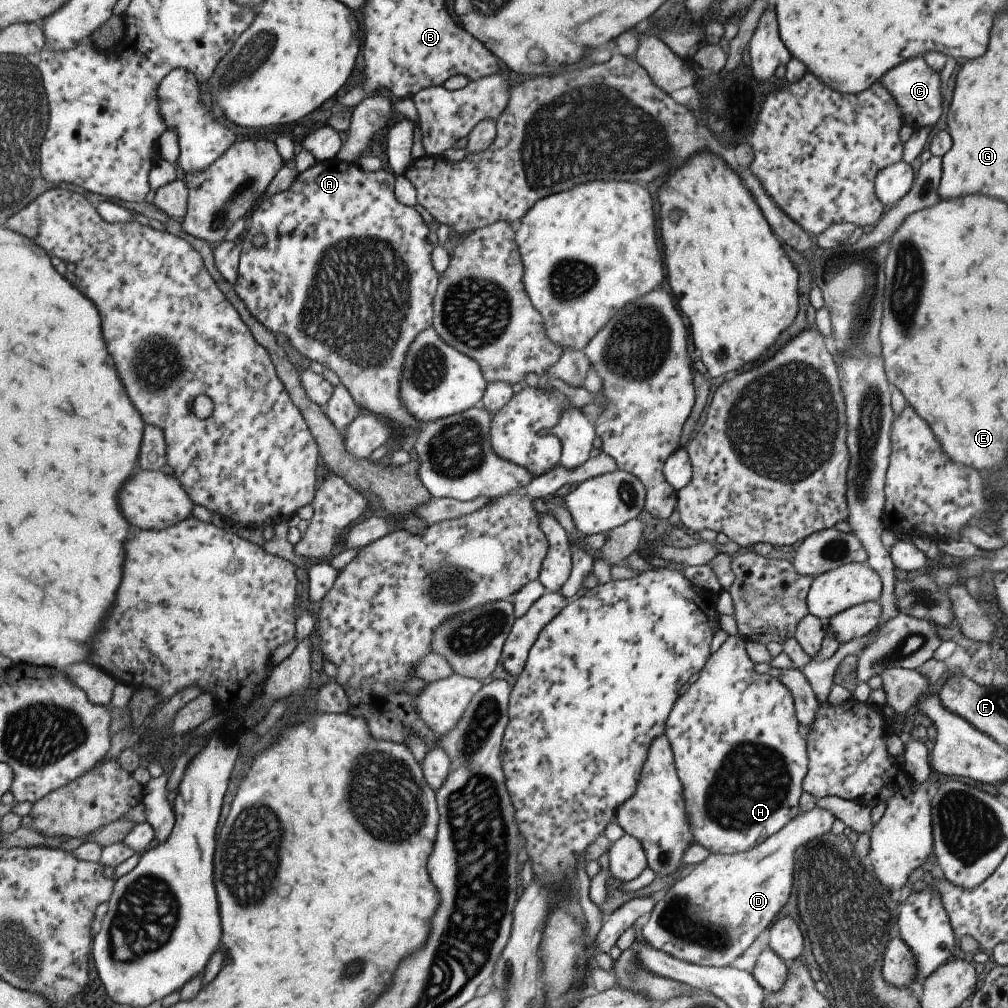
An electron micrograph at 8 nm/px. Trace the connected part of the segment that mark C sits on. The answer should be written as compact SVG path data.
M921 56L903 60L894 68L887 70L880 79L881 86L891 94L893 102L899 108L902 124L914 130L921 127L933 127L942 112L941 83L939 72L933 72Z

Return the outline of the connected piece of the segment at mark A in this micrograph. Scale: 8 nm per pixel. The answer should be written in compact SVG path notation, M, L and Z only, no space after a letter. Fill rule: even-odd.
M339 157L323 163L317 162L307 171L298 173L297 178L286 191L266 196L264 200L261 200L259 208L248 216L248 227L242 234L244 246L240 259L239 279L234 288L256 320L259 320L274 334L283 334L292 347L307 359L335 372L341 383L353 394L357 406L372 414L389 418L395 426L396 437L403 441L415 436L415 432L419 433L420 430L419 420L407 410L407 406L401 400L403 366L405 366L407 352L409 352L413 340L423 330L434 326L434 301L438 296L441 275L435 270L433 260L431 260L431 254L433 254L436 245L429 240L429 226L425 224L423 216L415 208L407 207L398 202L396 196L397 180L394 172L387 172L387 170L382 169L376 172L367 172L354 162L343 161ZM257 234L266 237L266 242L261 248L253 246L253 238Z

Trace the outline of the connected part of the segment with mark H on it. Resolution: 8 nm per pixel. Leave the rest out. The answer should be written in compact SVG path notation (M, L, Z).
M737 635L728 636L715 652L707 658L705 666L699 672L699 678L687 688L683 696L678 696L666 719L665 734L669 740L669 747L674 759L674 768L684 793L684 807L690 831L696 844L701 845L709 853L733 855L754 848L767 837L774 835L783 828L793 816L799 812L797 799L802 792L801 781L807 772L807 744L797 718L795 718L795 704L789 694L789 688L783 686L777 678L769 674L760 674L753 669L753 662L745 652L745 642Z

